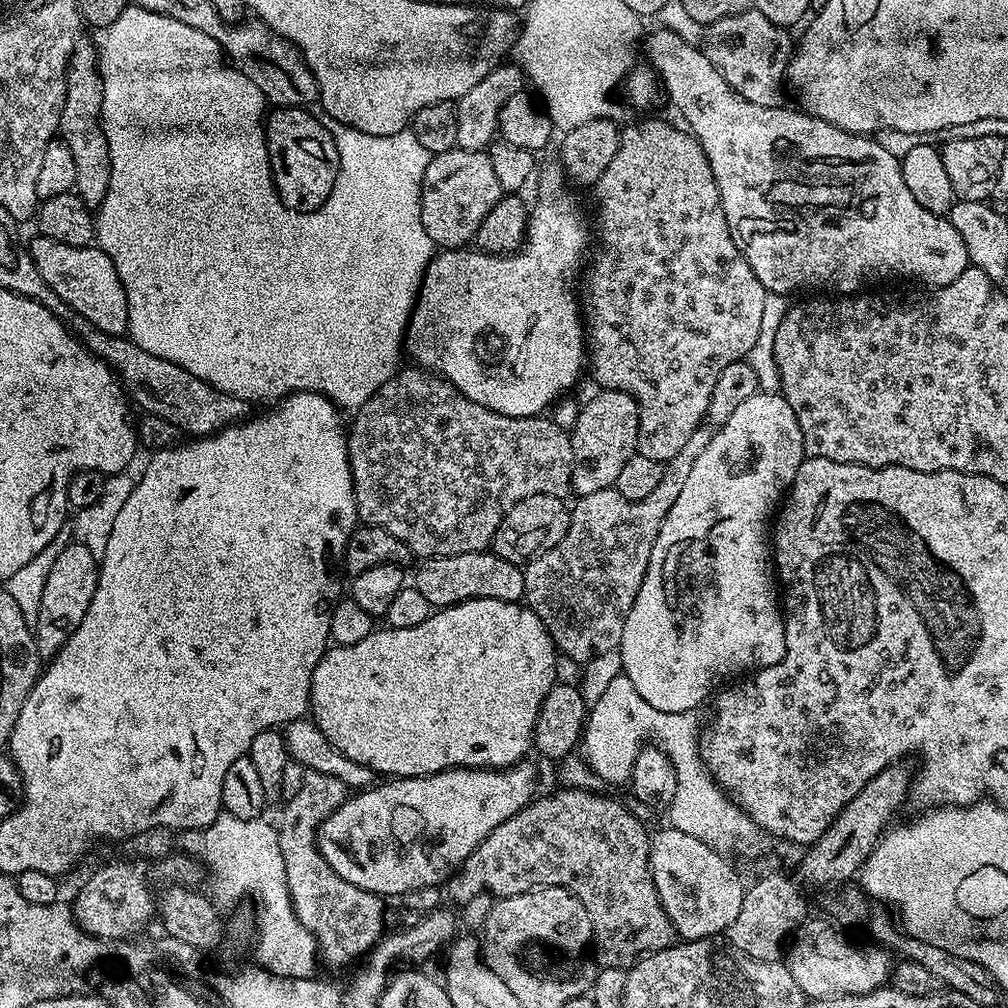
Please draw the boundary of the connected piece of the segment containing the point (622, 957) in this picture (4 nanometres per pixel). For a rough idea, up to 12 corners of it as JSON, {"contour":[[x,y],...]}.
{"contour":[[561,787],[502,822],[446,881],[461,906],[564,888],[594,960],[674,943],[649,829]]}

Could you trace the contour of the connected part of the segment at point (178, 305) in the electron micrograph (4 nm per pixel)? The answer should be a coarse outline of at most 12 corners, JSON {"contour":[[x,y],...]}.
{"contour":[[135,6],[98,44],[127,335],[242,401],[363,406],[434,255],[341,127],[332,216],[262,90]]}

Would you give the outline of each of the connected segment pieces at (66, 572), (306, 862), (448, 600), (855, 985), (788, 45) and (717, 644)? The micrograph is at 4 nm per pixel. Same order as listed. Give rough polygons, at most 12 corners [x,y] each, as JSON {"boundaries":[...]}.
{"boundaries":[[[71,542],[54,560],[34,627],[51,658],[78,630],[98,557]],[[305,771],[278,820],[292,913],[319,959],[386,932],[385,901],[338,878],[316,829],[350,790]],[[491,550],[423,561],[433,609],[524,599],[524,569]],[[805,919],[786,948],[805,997],[861,996],[889,983],[889,949]],[[753,6],[703,29],[711,71],[763,108],[785,103],[794,36]],[[783,395],[702,457],[618,651],[696,712],[786,650],[770,521],[806,458]]]}

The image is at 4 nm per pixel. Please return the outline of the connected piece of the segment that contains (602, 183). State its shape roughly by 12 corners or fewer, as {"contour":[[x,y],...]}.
{"contour":[[624,124],[578,284],[667,462],[768,291],[691,132]]}

